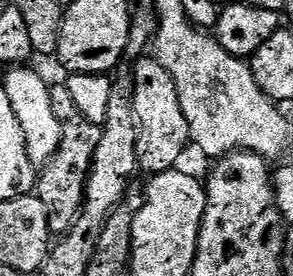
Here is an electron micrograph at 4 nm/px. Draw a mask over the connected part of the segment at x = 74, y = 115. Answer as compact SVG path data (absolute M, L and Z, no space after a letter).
M53 86L51 93L54 113L60 118L62 141L51 163L39 172L34 191L40 196L42 205L46 205L52 232L63 233L72 226L81 207L84 206L84 186L88 183L88 175L92 171L92 162L98 149L101 128L80 114L80 108L76 106L76 102L64 86Z

